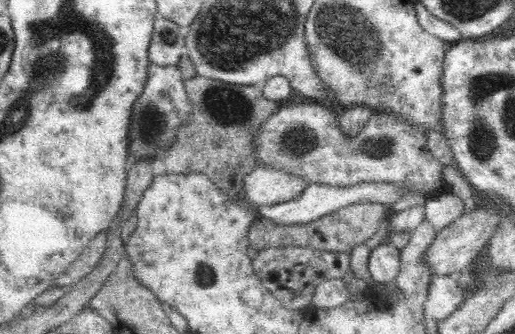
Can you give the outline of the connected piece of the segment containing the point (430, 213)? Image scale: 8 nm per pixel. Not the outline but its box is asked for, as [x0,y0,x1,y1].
[425,193,465,231]

